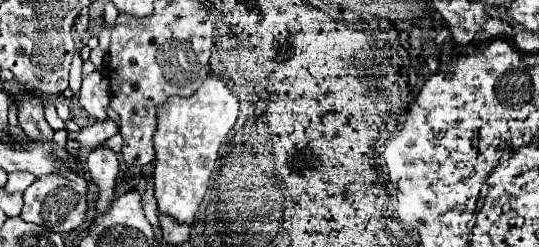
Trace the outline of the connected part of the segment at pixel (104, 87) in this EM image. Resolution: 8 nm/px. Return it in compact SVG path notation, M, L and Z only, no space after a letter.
M103 72L83 74L83 86L79 92L79 104L97 120L105 120L105 108L109 106L109 80Z

